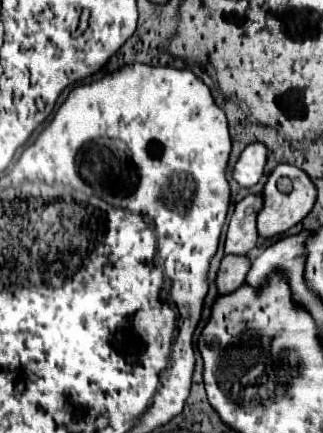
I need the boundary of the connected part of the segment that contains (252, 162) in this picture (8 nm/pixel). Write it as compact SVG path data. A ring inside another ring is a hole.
M248 144L242 150L242 154L232 170L232 178L238 182L238 186L250 188L260 180L260 176L264 172L264 164L266 164L266 146Z

